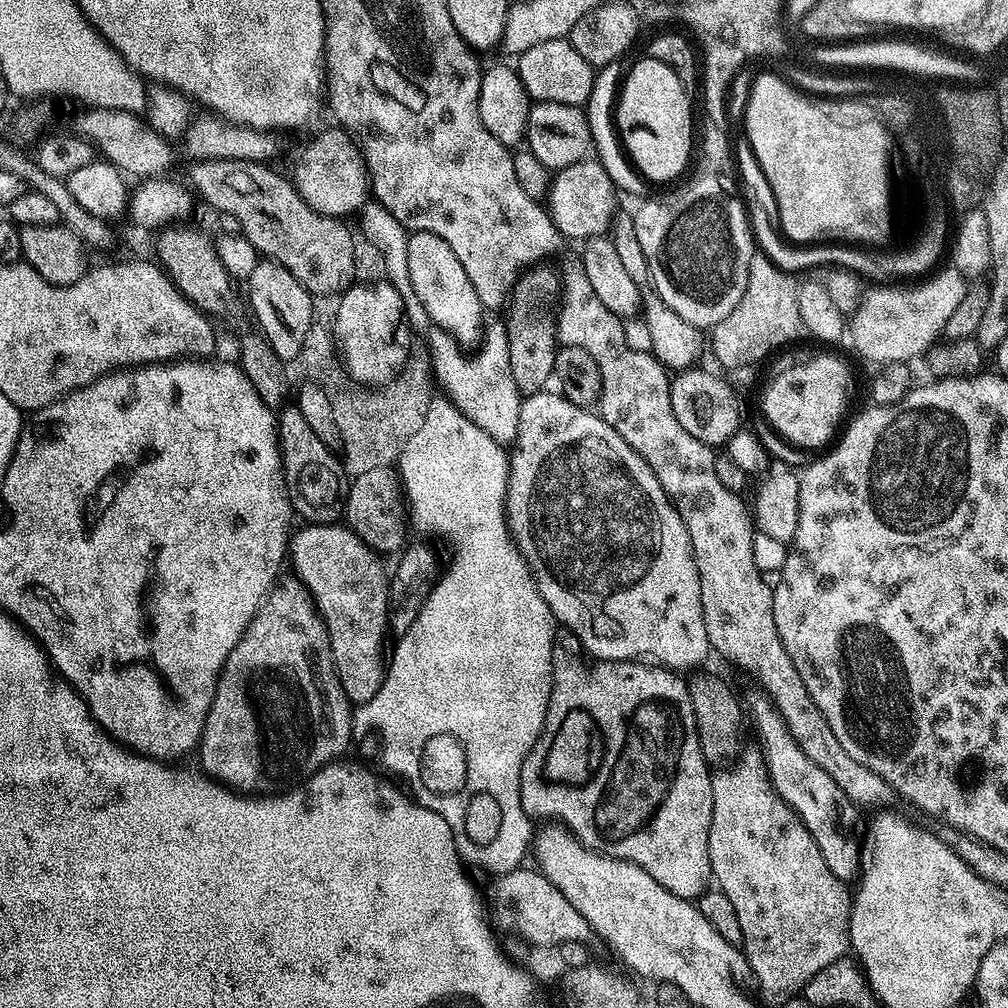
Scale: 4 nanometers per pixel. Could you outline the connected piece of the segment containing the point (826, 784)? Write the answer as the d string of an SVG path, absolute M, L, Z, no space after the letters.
M757 690L746 696L746 708L750 720L756 723L756 732L760 735L759 751L768 767L768 776L776 788L776 792L798 814L800 821L810 830L814 842L818 842L818 850L822 850L822 858L826 858L826 866L830 866L830 874L845 882L857 879L860 870L860 846L846 833L840 832L840 812L853 811L852 799L845 794L842 786L812 762L802 750L790 732L782 714L776 709L772 697Z

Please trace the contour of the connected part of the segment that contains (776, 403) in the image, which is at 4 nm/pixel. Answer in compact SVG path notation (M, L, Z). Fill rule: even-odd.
M813 355L803 364L784 373L775 373L772 378L764 392L764 416L772 423L773 430L781 432L790 443L800 448L823 449L837 435L845 419L844 411L848 408L847 366L836 356Z

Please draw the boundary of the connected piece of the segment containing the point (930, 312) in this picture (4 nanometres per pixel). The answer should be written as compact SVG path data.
M944 267L913 283L916 284L913 288L876 286L873 292L863 295L859 307L850 316L850 340L852 336L857 350L866 359L873 360L876 366L912 362L915 356L923 357L937 343L950 314L954 314L970 287L966 277L955 268Z

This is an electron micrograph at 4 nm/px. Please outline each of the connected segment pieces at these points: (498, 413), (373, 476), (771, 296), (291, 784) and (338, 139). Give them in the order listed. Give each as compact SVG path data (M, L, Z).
M503 323L490 324L482 336L484 353L481 356L463 356L457 341L444 330L433 331L429 349L437 375L444 378L457 407L501 446L508 446L516 439L522 391L516 385L517 373L510 366L508 329Z
M390 466L366 470L349 481L347 498L342 507L345 525L378 554L397 553L405 545L404 534L408 531L406 508L399 486L397 471Z
M753 251L746 290L742 290L742 302L738 302L722 322L710 329L712 352L721 364L720 368L759 365L759 360L769 355L768 360L777 350L798 341L799 336L803 337L805 330L802 310L798 310L799 293L798 280L793 273L784 272L763 252Z
M295 578L281 579L276 587L269 592L263 606L257 612L256 617L250 622L250 626L242 634L242 638L230 650L226 658L224 668L220 671L220 677L216 683L216 693L212 699L212 705L208 711L208 717L204 723L204 733L200 735L198 745L198 757L203 775L218 781L224 787L241 794L279 794L288 791L289 788L299 788L305 780L310 779L318 770L326 765L339 761L340 756L352 744L352 714L353 705L346 698L346 694L340 685L340 679L336 673L336 667L332 661L332 647L328 637L328 627L316 611L316 603L312 595L306 591L303 584Z
M339 126L331 127L305 146L296 164L294 183L298 194L318 214L348 218L351 212L359 213L369 199L368 168L351 135Z

